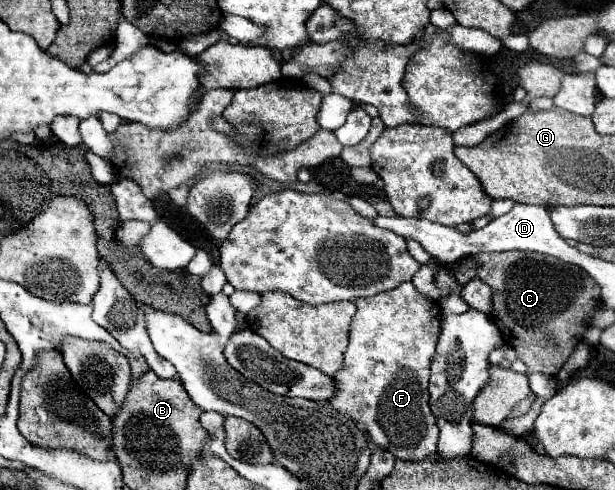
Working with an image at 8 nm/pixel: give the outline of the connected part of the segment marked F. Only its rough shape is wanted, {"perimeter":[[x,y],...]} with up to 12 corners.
{"perimeter":[[357,299],[329,403],[397,459],[439,431],[427,383],[439,303]]}

